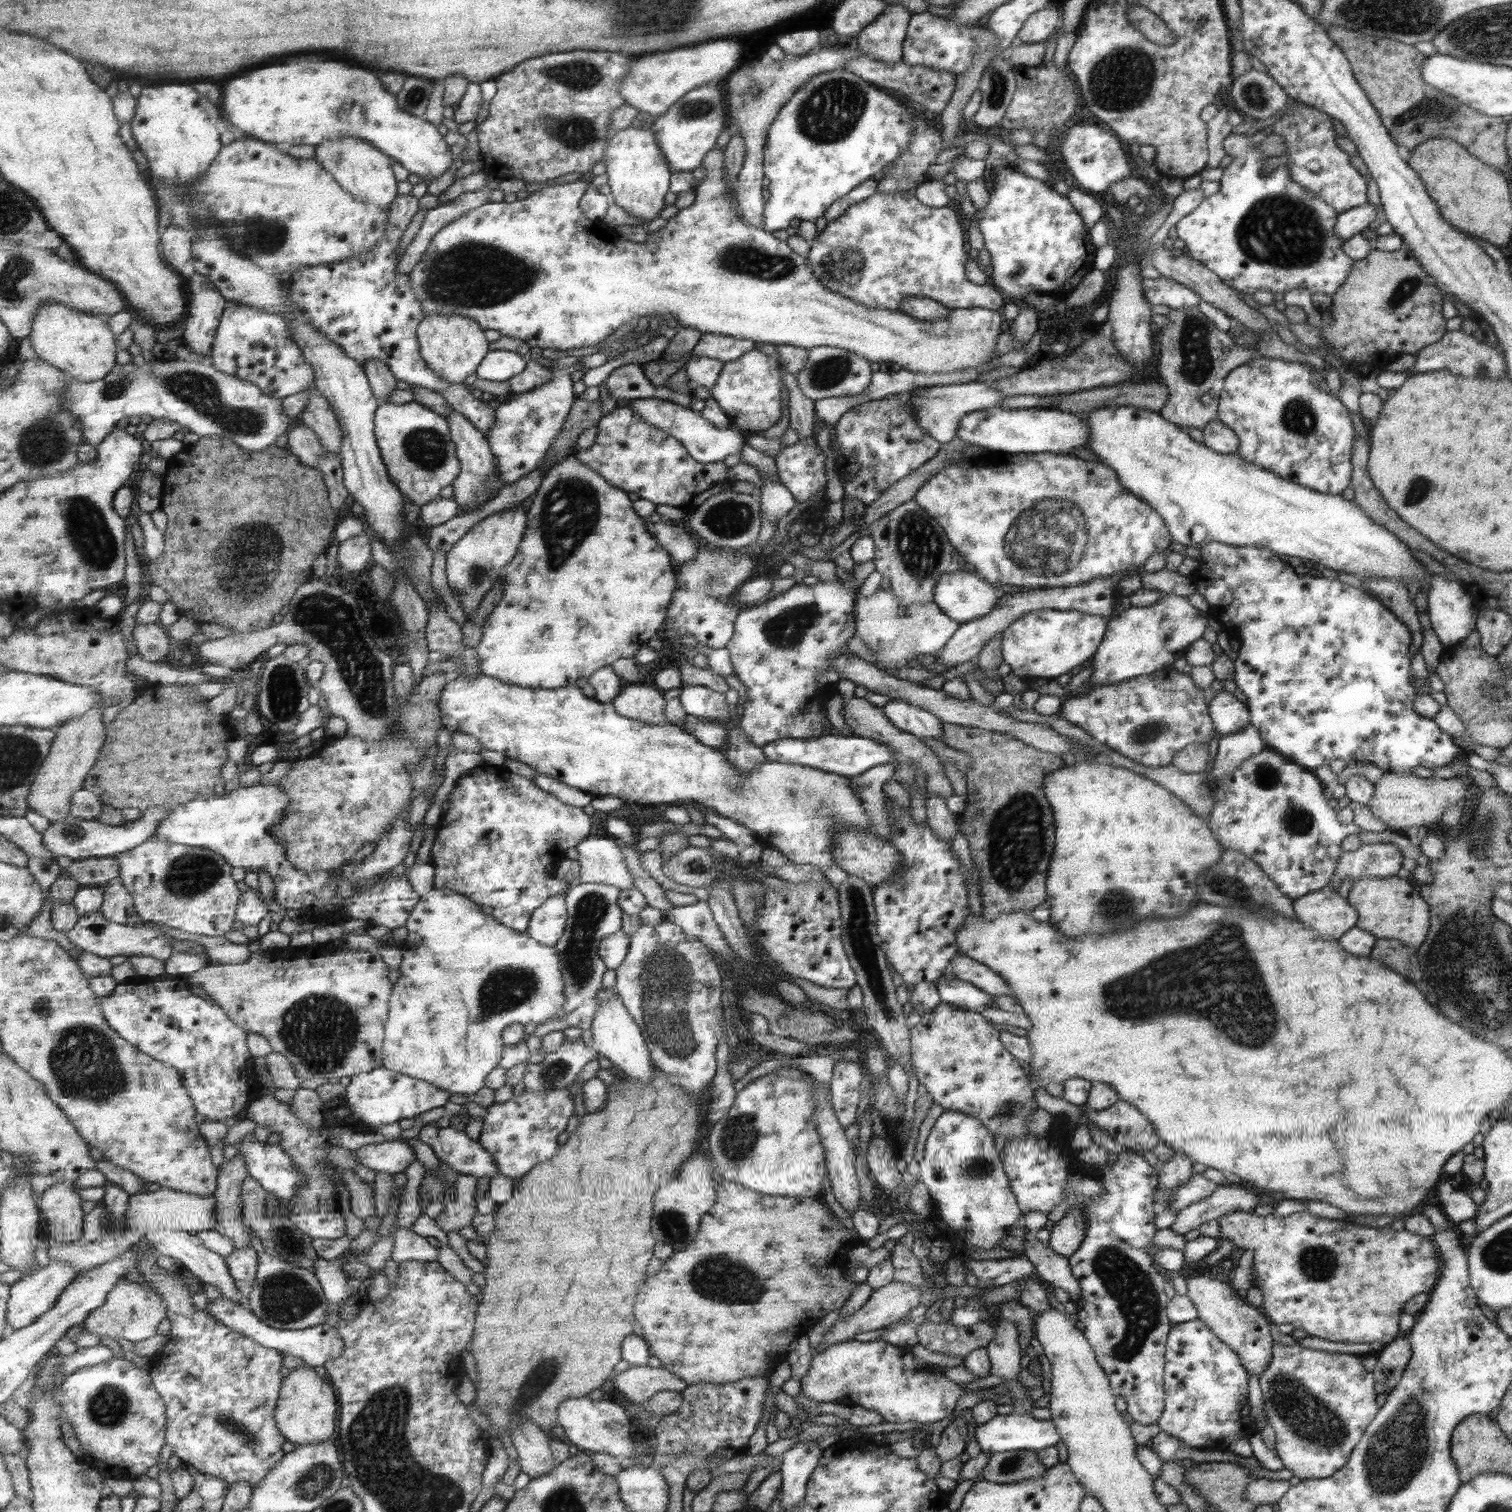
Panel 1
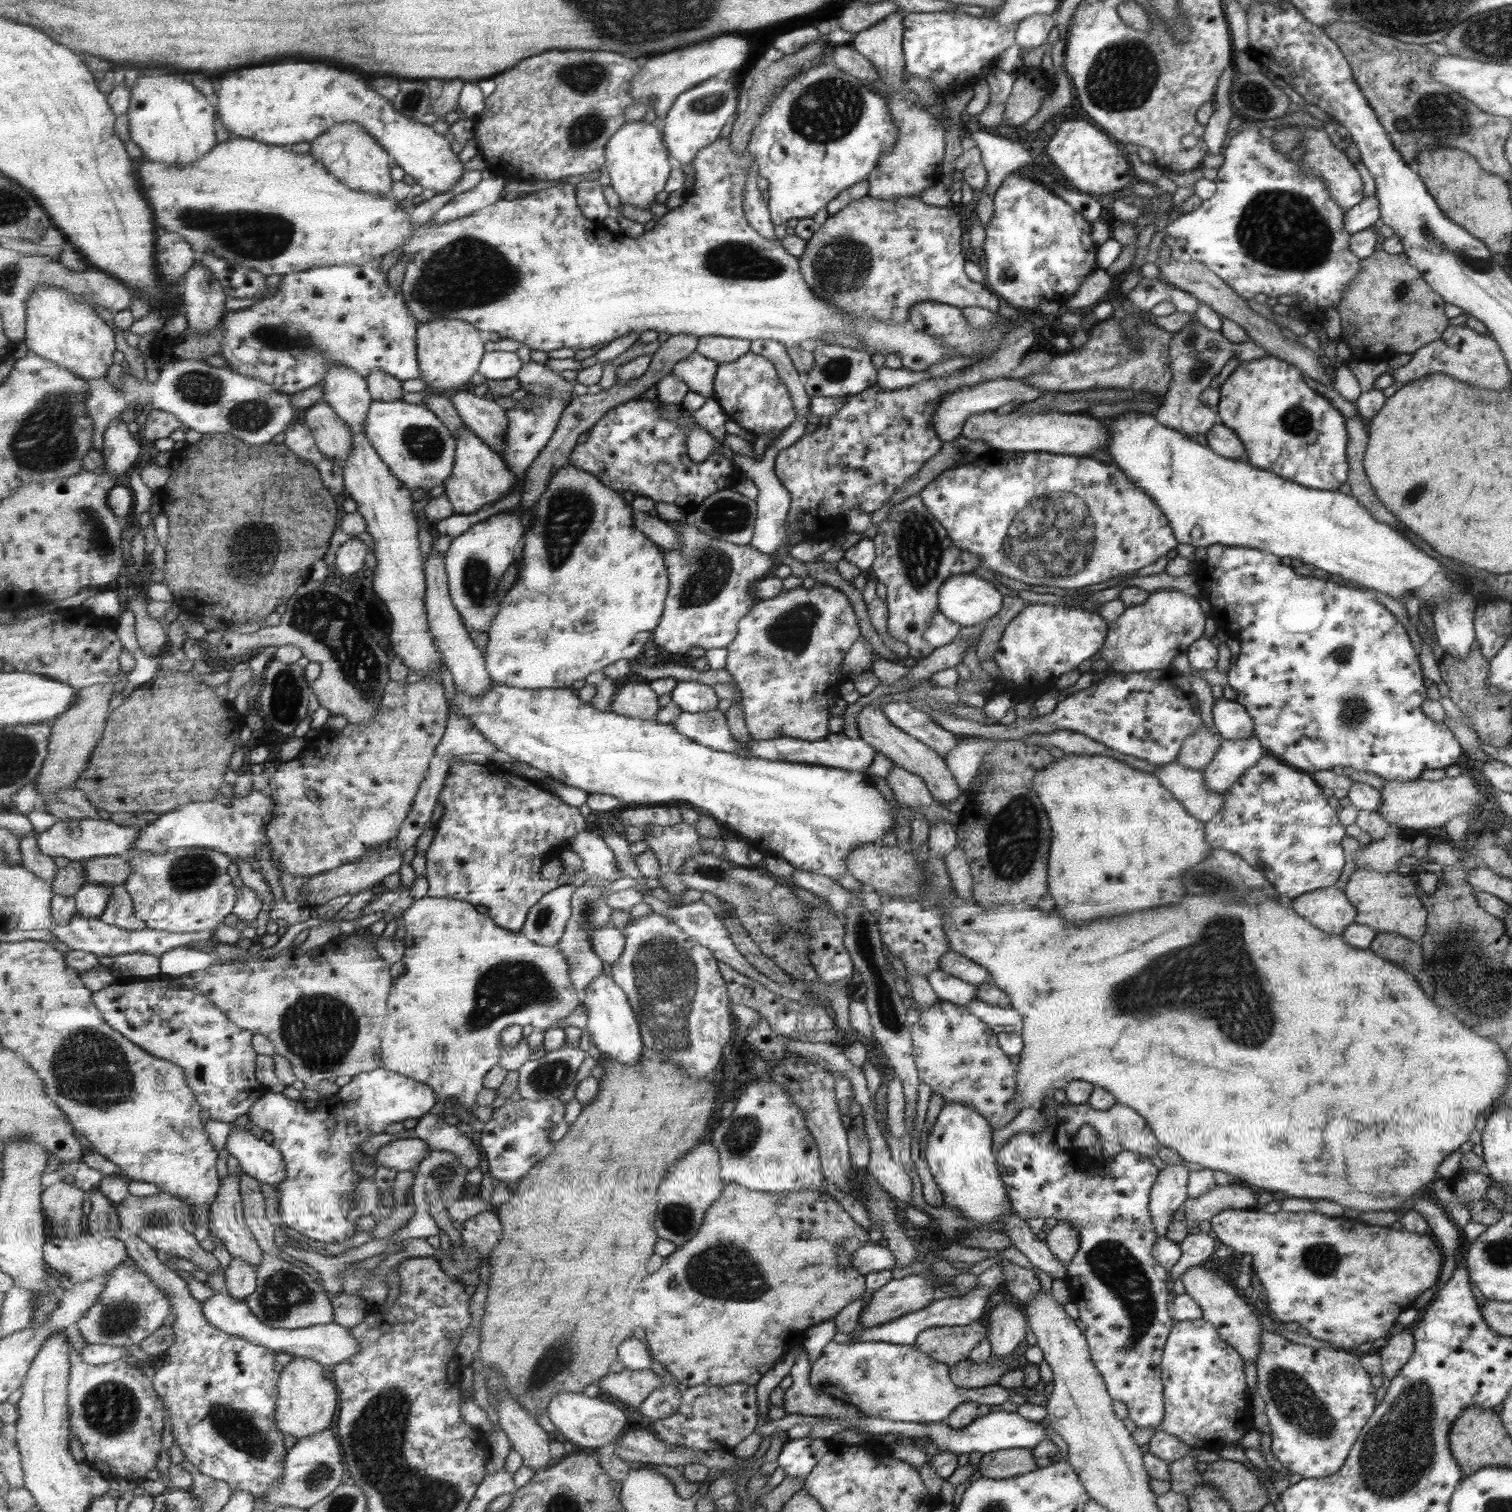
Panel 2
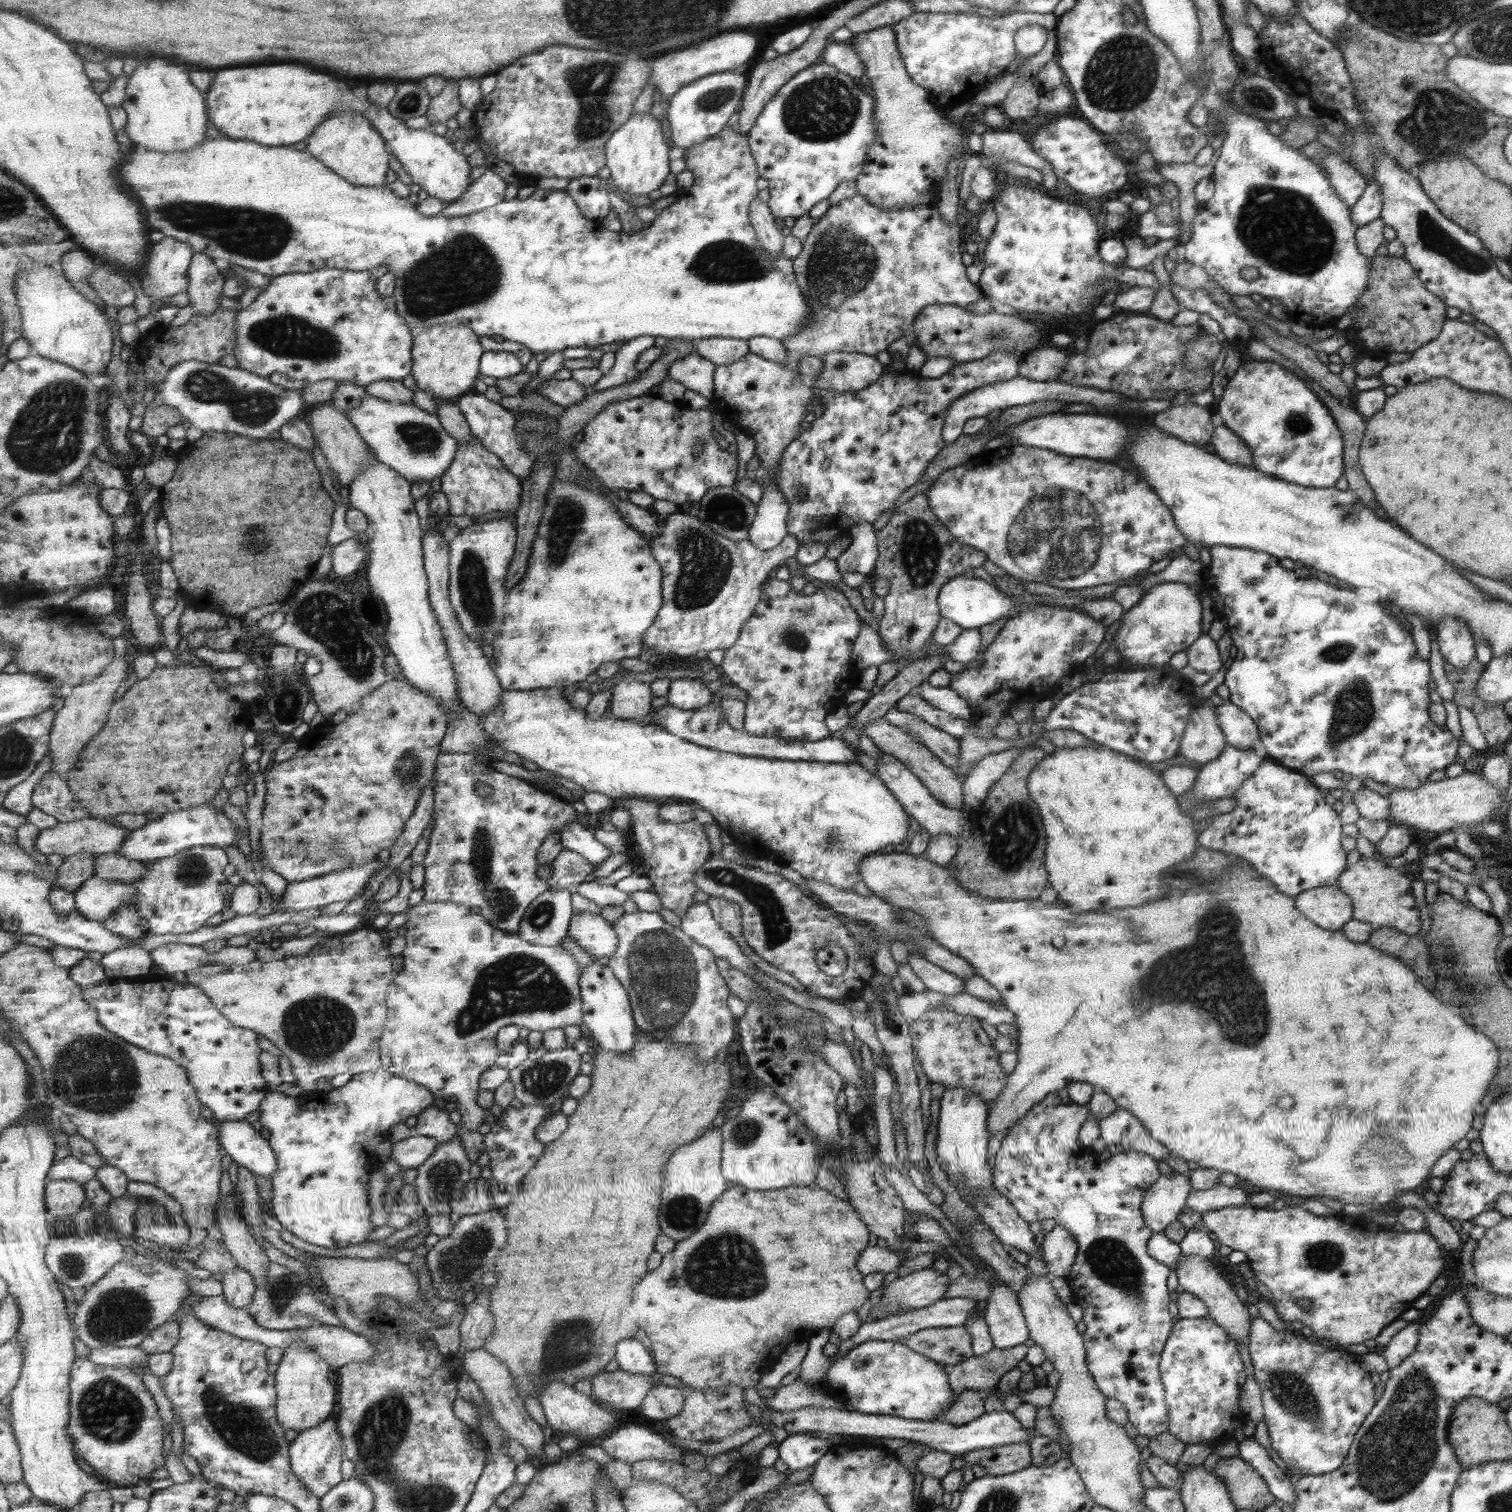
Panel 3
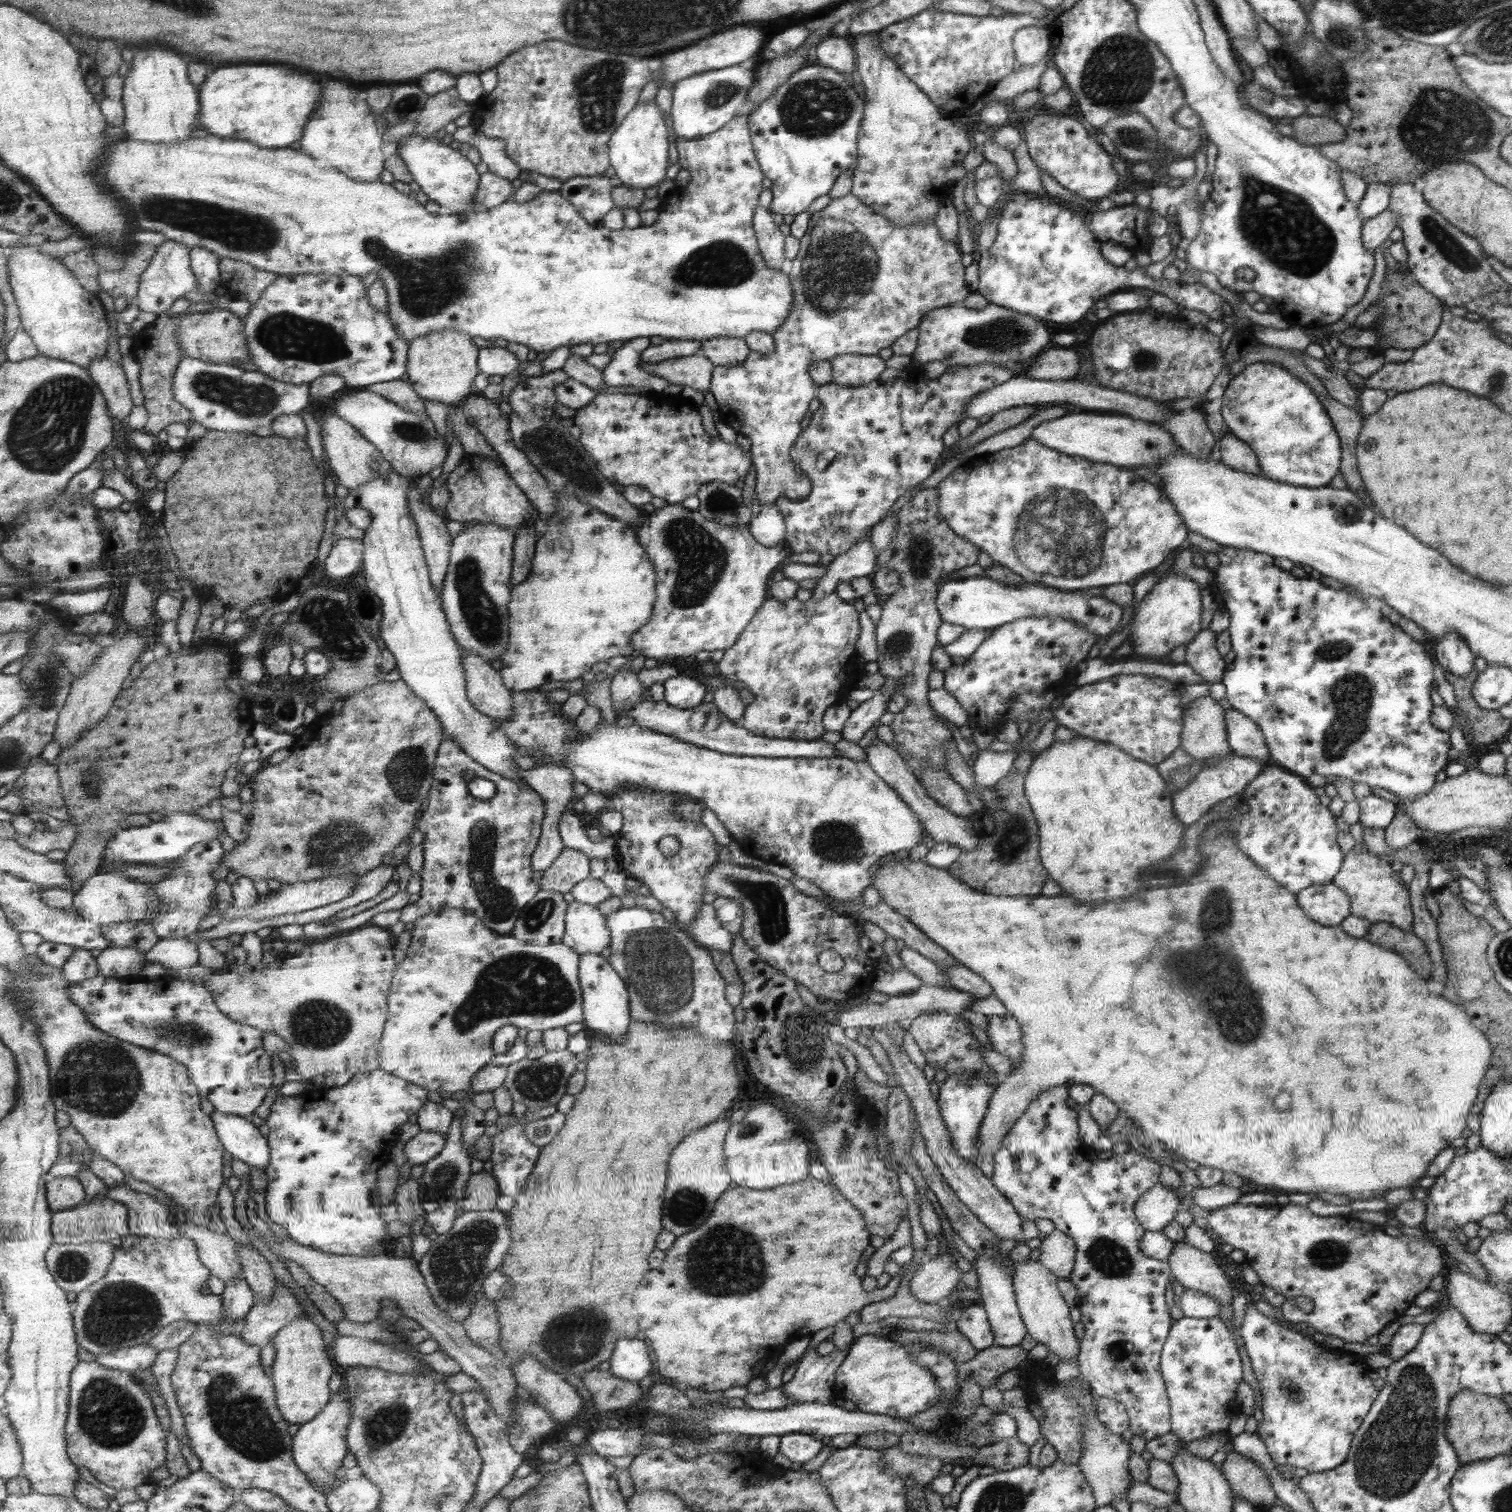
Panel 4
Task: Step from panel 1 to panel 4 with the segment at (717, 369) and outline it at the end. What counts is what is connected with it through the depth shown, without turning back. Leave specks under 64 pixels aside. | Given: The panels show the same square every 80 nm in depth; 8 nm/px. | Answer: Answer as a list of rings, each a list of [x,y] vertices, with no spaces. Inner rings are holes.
[[[698,352],[689,357],[671,358],[657,363],[640,361],[639,369],[667,380],[671,385],[679,388],[691,387],[704,395],[710,391],[714,364],[706,358],[706,355]]]

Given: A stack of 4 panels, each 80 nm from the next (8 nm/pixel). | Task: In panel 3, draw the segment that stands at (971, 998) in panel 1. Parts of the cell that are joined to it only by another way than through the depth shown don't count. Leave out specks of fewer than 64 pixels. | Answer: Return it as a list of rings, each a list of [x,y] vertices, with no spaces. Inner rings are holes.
[[[914,954],[907,955],[907,964],[911,967],[913,975],[925,985],[926,990],[940,992],[944,995],[954,995],[963,992],[963,982],[953,974],[941,970],[938,966],[920,959]]]

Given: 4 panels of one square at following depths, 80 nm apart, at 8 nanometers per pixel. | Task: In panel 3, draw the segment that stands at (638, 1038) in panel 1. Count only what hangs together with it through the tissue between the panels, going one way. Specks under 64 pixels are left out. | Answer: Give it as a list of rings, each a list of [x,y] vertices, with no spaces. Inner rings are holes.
[[[595,959],[583,970],[580,978],[584,1002],[584,1027],[591,1044],[597,1048],[612,1050],[623,1054],[633,1048],[638,1026],[632,1009],[629,991],[619,982],[608,961]]]

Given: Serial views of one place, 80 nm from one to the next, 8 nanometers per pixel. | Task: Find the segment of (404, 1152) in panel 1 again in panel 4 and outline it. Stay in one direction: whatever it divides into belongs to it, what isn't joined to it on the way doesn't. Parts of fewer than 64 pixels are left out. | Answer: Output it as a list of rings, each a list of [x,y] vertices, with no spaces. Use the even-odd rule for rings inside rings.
[[[422,1130],[407,1142],[408,1162],[412,1165],[427,1164],[445,1148],[447,1137],[447,1133]]]

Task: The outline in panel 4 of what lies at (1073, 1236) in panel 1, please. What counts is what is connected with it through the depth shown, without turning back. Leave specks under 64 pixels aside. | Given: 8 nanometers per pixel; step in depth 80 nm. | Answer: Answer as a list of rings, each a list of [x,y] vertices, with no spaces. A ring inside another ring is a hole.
[[[1053,1229],[1044,1237],[1039,1246],[1038,1261],[1054,1275],[1067,1279],[1074,1268],[1074,1257],[1077,1254],[1074,1239],[1062,1231]]]

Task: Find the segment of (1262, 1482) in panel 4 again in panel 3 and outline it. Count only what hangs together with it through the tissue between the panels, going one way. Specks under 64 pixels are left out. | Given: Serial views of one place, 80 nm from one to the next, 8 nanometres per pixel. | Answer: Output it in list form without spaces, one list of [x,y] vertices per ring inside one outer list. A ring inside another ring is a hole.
[[[1220,1458],[1211,1474],[1224,1482],[1237,1510],[1262,1511],[1274,1501],[1274,1495],[1261,1475],[1238,1458]]]

